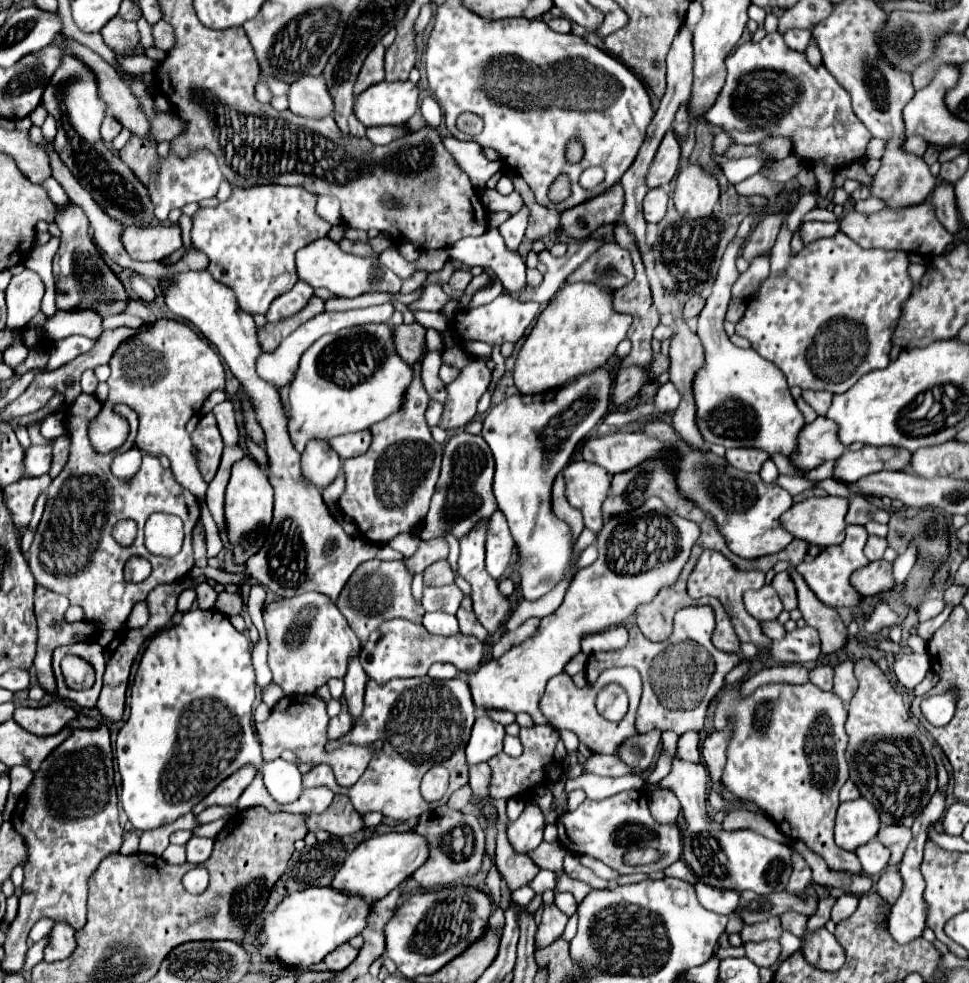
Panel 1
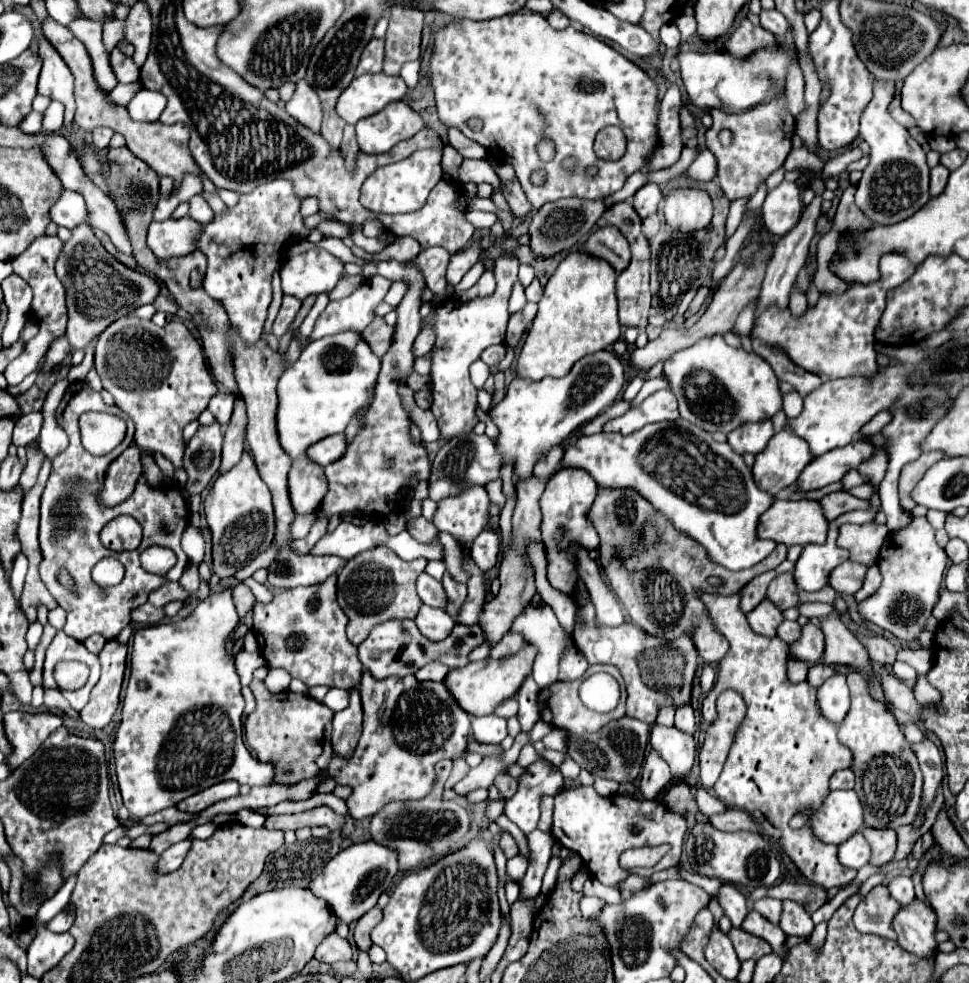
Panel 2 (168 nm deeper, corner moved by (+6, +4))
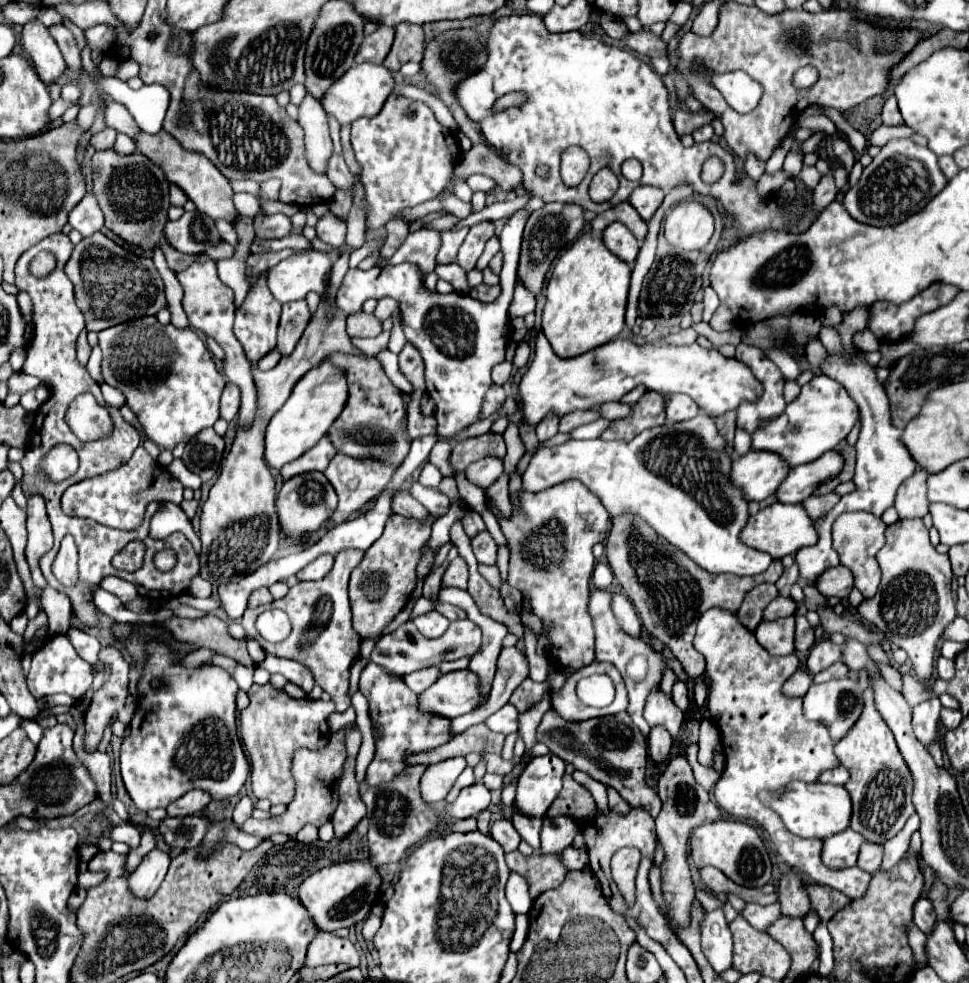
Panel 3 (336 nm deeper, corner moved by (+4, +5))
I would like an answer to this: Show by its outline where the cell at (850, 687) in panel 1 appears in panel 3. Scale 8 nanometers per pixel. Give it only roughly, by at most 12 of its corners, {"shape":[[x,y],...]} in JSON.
{"shape":[[845,676],[811,684],[803,714],[837,742],[863,710],[863,686]]}

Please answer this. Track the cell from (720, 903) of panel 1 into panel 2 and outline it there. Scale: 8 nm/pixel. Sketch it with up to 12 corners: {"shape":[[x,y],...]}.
{"shape":[[729,883],[717,895],[723,913],[741,927],[749,909]]}

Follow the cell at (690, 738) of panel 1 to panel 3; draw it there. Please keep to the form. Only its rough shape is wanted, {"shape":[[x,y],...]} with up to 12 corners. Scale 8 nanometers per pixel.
{"shape":[[675,682],[673,702],[683,712],[689,710],[691,700],[685,682]]}

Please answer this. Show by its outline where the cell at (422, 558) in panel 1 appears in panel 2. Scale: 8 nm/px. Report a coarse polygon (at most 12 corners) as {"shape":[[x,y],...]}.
{"shape":[[423,515],[407,521],[407,531],[419,543],[437,539],[437,527]]}

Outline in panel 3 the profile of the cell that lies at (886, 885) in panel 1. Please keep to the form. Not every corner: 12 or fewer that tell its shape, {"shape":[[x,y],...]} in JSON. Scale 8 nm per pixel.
{"shape":[[921,896],[913,904],[913,922],[925,934],[935,924],[931,902]]}

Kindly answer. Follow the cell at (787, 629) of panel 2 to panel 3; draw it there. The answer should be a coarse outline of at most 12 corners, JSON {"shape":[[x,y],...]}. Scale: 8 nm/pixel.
{"shape":[[797,616],[795,650],[807,652],[815,642],[805,616]]}

